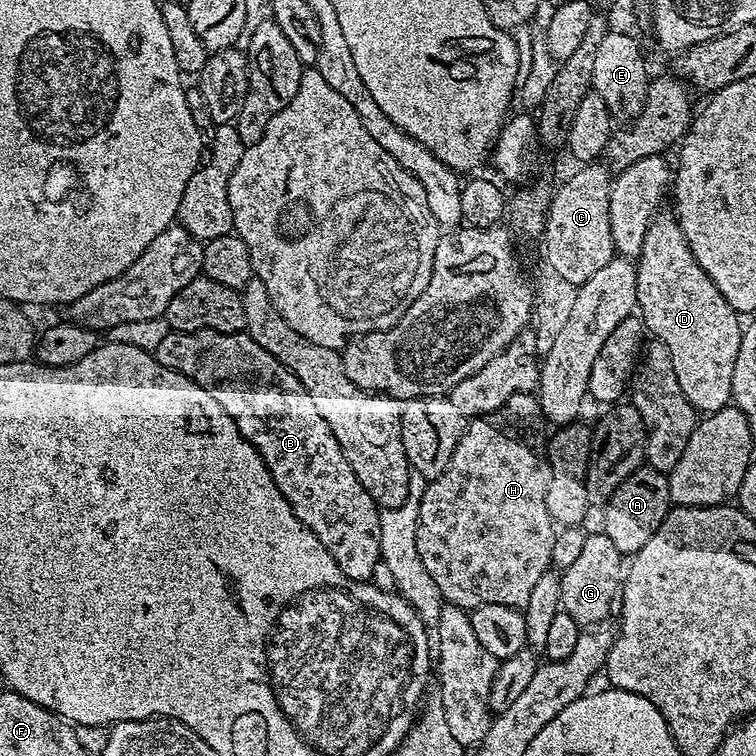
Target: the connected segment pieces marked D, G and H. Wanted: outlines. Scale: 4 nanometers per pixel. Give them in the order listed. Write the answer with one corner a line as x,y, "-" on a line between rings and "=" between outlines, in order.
661,194
656,197
650,218
646,222
646,234
642,234
640,256
634,262
634,279
635,311
643,321
643,327
650,333
651,339
653,336
656,339
653,341
668,352
670,362
674,366
674,374
678,378
678,386
682,386
682,394
686,394
688,401
700,414
716,412
731,405
734,361
738,358
744,328
742,323
740,324
741,317
730,306
730,302
726,302
722,290
718,290
706,270
698,266
698,258
694,258
686,234
680,221
676,219
675,195
=
585,536
578,558
558,578
560,588
555,591
559,615
564,616
582,638
596,634
608,627
614,620
617,609
618,586
622,571
622,556
611,541
599,536
=
523,398
513,401
506,406
500,414
494,414
485,420
477,420
469,427
468,437
465,438
460,453
456,456
456,461
452,468
438,481
429,487
422,502
421,514
418,517
417,542
418,553
430,573
434,576
441,593
453,596
456,600
461,600
466,606
474,604
493,604
503,608
515,608
523,610
526,602
530,602
530,594
538,590
545,583
547,559
550,557
550,548
553,542
554,533
549,528
544,517
544,487
548,481
548,471
544,465
544,442
546,439
546,429
540,417
540,411
536,408
531,399

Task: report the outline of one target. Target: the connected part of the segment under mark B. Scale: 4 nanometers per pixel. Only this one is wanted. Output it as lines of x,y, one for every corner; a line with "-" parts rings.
206,326
161,327
150,351
162,366
170,366
189,376
232,423
237,438
256,455
266,470
272,491
278,494
288,513
312,537
313,542
320,547
320,552
336,567
338,574
342,574
346,583
353,586
367,585
367,580
378,572
378,500
372,489
360,481
346,454
338,446
334,434
330,434
322,414
318,414
318,406
314,406
314,398
310,398
310,390
306,390
306,382
291,372
278,358
278,354
270,350
270,346
262,346
262,342
258,342
258,338
254,338
254,334
247,330
231,332

